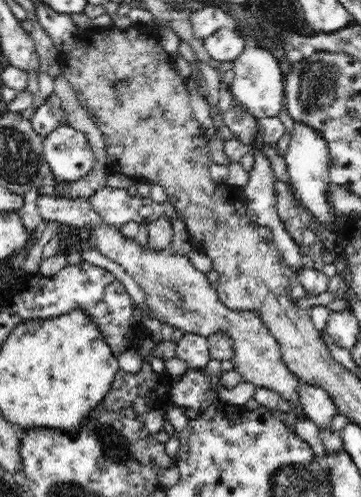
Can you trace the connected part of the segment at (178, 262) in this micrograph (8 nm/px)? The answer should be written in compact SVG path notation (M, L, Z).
M108 224L90 231L90 247L116 262L116 265L132 276L146 292L150 313L158 317L160 322L182 328L186 333L198 333L205 337L216 331L230 333L235 344L234 370L242 375L244 381L282 395L284 400L290 401L290 406L295 409L294 413L303 416L297 401L297 376L284 365L277 340L257 314L246 310L230 310L222 305L218 299L217 288L208 285L206 274L194 268L188 257L167 251L152 251L150 248L143 252L133 240L126 240L119 228Z

